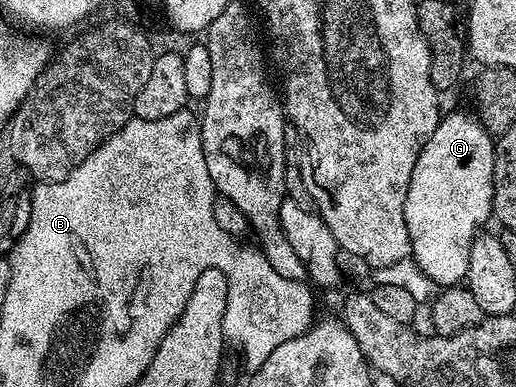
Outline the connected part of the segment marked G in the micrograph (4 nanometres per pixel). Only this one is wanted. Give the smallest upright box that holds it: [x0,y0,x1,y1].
[405,113,496,288]

